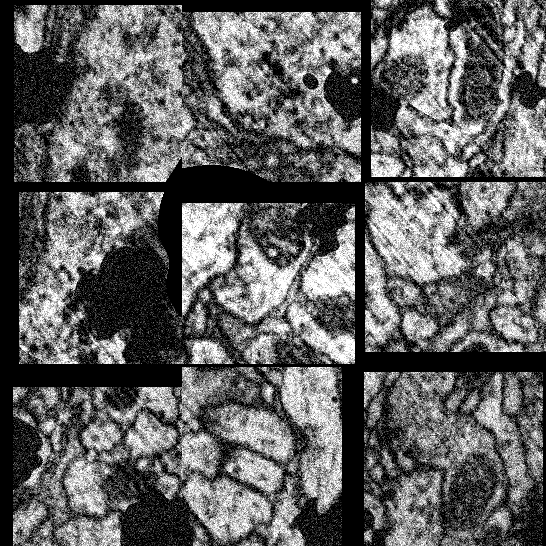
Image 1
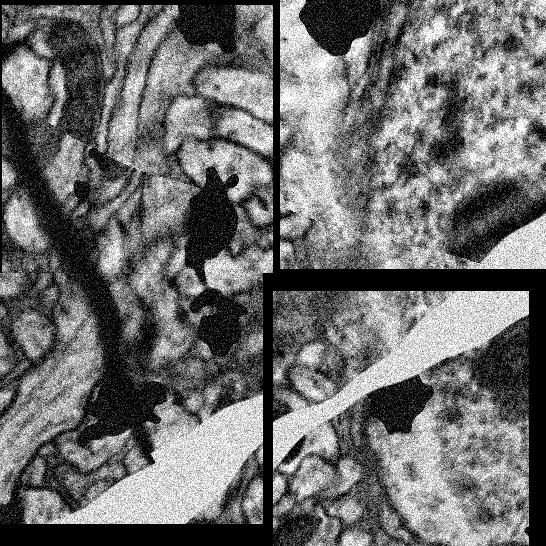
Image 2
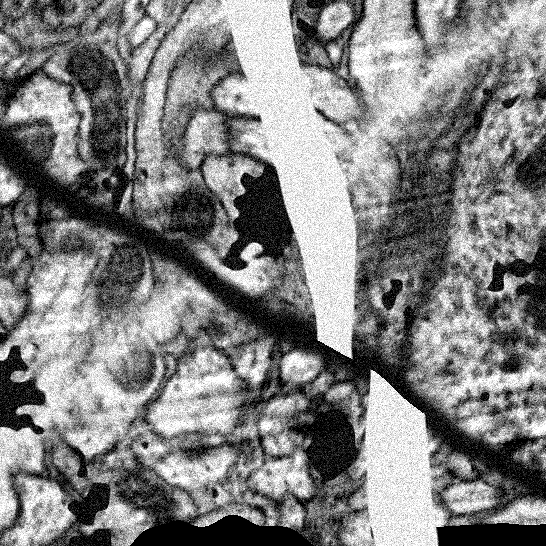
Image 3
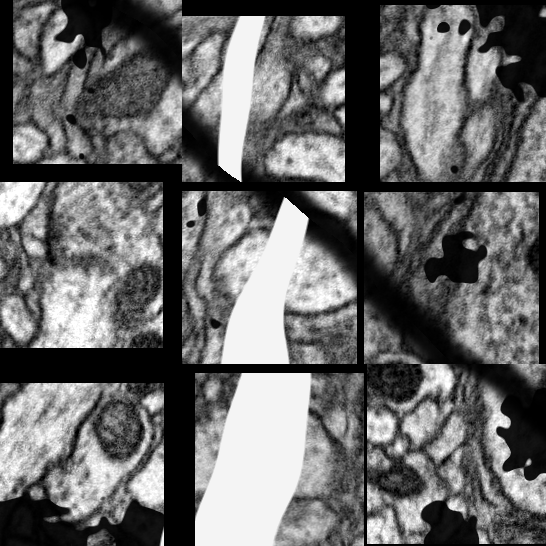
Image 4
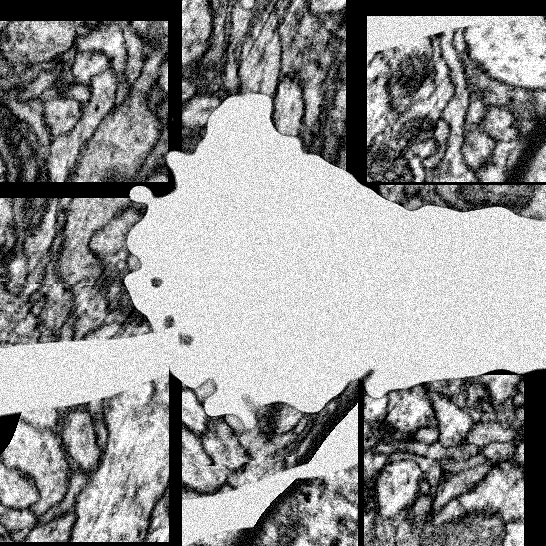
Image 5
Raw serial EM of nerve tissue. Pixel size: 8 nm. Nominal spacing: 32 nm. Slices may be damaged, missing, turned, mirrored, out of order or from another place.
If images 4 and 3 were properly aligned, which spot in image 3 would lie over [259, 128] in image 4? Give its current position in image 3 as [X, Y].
[201, 66]

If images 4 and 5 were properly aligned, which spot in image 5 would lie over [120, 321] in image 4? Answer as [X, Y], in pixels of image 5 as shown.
[389, 107]

